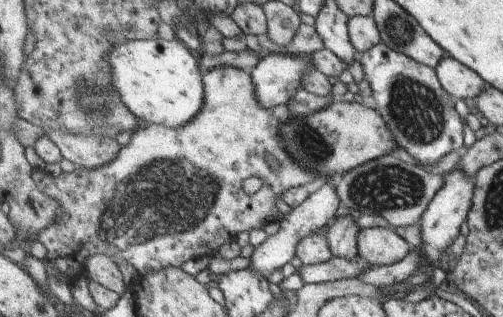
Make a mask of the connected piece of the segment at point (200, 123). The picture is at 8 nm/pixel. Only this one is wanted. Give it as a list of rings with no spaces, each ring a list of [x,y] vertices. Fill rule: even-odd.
[[[224,66],[209,70],[204,76],[204,105],[201,112],[185,126],[177,128],[167,128],[160,124],[149,124],[146,127],[136,128],[133,131],[131,139],[128,144],[123,146],[118,152],[117,158],[100,166],[89,170],[88,168],[76,166],[70,173],[62,173],[53,178],[53,175],[49,174],[44,168],[33,167],[31,178],[35,181],[35,185],[39,187],[41,193],[45,193],[47,197],[55,199],[59,205],[61,205],[61,215],[59,219],[55,221],[52,227],[48,227],[44,232],[41,232],[33,241],[39,241],[46,246],[47,254],[43,263],[48,270],[49,275],[54,277],[55,280],[61,282],[71,283],[77,277],[84,274],[86,269],[86,263],[95,253],[105,253],[105,255],[112,257],[125,257],[131,266],[137,270],[140,274],[153,274],[168,269],[169,267],[179,267],[183,265],[185,261],[189,259],[197,260],[204,256],[210,257],[219,252],[219,249],[224,246],[225,243],[233,242],[237,235],[241,232],[247,232],[249,229],[263,229],[271,221],[281,220],[284,216],[281,211],[277,209],[275,201],[277,197],[282,199],[282,195],[285,191],[292,190],[295,187],[305,185],[315,179],[314,172],[305,170],[302,166],[299,166],[285,150],[284,142],[280,135],[280,127],[286,124],[291,118],[294,118],[291,110],[286,106],[278,106],[275,108],[263,108],[256,101],[256,90],[249,74],[245,70],[233,68],[232,66]],[[267,157],[274,157],[279,163],[277,169],[271,167],[269,159]],[[258,176],[264,179],[264,185],[256,193],[249,195],[245,189],[243,189],[243,183],[245,179],[249,177]]]

